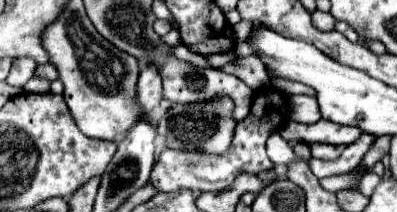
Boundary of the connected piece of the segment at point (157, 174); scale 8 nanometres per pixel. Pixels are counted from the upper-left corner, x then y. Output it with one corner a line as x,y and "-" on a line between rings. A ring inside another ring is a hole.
262,88
254,94
254,102
250,108
250,114
236,124
232,146
224,154
208,154
208,152
196,152
196,150
162,150
154,170
152,170
152,184
160,192
176,192
176,190
192,190
196,194
200,192
222,192
226,190
238,174
260,174
264,170
274,168
274,162
266,156
266,140
270,134
280,130
280,126
286,122
288,116
288,100
280,90
274,88

